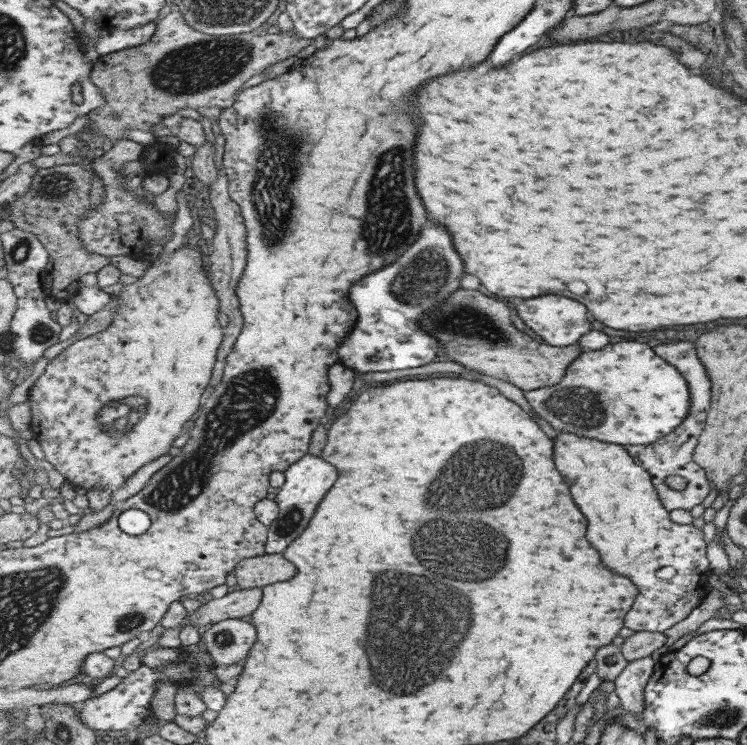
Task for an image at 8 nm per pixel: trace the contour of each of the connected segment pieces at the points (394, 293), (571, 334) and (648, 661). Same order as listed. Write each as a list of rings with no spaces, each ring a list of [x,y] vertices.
[[[433,224],[433,228],[425,228],[425,232],[421,232],[417,244],[413,244],[399,262],[395,262],[393,266],[379,270],[371,276],[367,276],[363,280],[363,284],[353,286],[353,302],[357,304],[359,312],[359,322],[353,329],[353,334],[349,335],[340,345],[341,364],[353,370],[359,370],[358,374],[367,372],[391,372],[391,370],[407,370],[407,368],[423,368],[425,364],[433,362],[437,358],[437,352],[441,348],[441,344],[427,332],[419,332],[421,328],[425,328],[424,322],[435,307],[443,300],[450,299],[451,294],[461,286],[461,276],[465,274],[463,268],[463,260],[461,256],[455,252],[453,242],[449,232],[439,226]]]
[[[541,296],[541,298],[525,300],[523,304],[519,304],[517,310],[519,310],[519,316],[525,320],[525,325],[549,345],[563,347],[573,344],[577,342],[579,336],[583,336],[591,328],[591,324],[587,322],[585,306],[565,296]]]
[[[650,656],[628,662],[613,680],[619,705],[625,713],[639,715],[643,709],[643,689],[651,677],[654,660]]]

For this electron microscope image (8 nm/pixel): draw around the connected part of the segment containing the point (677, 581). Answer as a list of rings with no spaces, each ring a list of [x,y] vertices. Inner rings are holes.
[[[558,432],[553,442],[557,468],[561,468],[561,474],[565,480],[569,480],[569,488],[573,488],[573,502],[587,520],[587,542],[595,546],[605,568],[613,568],[613,572],[629,576],[629,580],[633,580],[637,586],[637,596],[624,616],[625,628],[634,632],[661,633],[683,620],[711,589],[706,580],[711,570],[706,559],[706,544],[703,543],[701,529],[693,526],[692,522],[677,524],[668,517],[668,511],[660,503],[649,474],[632,459],[625,446],[587,440],[573,432]],[[663,566],[671,566],[675,574],[669,579],[657,578],[655,570]]]

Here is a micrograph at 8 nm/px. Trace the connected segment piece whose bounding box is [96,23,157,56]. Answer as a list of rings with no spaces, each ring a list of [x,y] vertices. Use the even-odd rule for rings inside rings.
[[[146,24],[144,27],[123,30],[118,28],[111,32],[101,30],[101,36],[96,42],[96,52],[99,56],[105,56],[112,52],[136,47],[151,40],[157,30],[157,24]]]

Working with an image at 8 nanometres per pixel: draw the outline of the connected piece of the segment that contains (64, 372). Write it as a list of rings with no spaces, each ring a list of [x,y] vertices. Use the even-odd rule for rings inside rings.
[[[185,241],[182,247],[169,255],[163,254],[155,260],[150,259],[149,266],[142,277],[136,279],[134,283],[124,285],[124,289],[117,296],[113,296],[113,299],[120,298],[120,305],[113,314],[112,322],[106,328],[102,328],[100,333],[75,341],[51,359],[45,372],[30,388],[29,397],[32,400],[33,420],[29,429],[33,432],[33,438],[42,447],[45,459],[73,486],[78,484],[85,490],[111,489],[113,491],[121,488],[123,482],[127,482],[127,478],[131,478],[139,468],[145,468],[152,460],[167,455],[169,448],[175,446],[173,442],[181,434],[181,430],[185,430],[183,426],[197,416],[195,412],[201,406],[203,392],[209,386],[209,380],[213,376],[225,338],[224,328],[221,328],[221,322],[219,322],[219,312],[222,312],[221,301],[210,279],[207,258],[208,255],[199,250],[198,243],[189,244]]]

